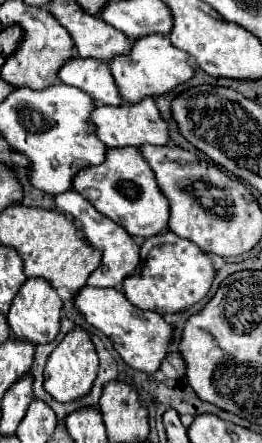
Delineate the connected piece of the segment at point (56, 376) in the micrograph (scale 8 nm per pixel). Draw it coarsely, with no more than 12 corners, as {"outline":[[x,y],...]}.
{"outline":[[75,326],[51,352],[45,390],[59,402],[85,396],[99,358]]}

